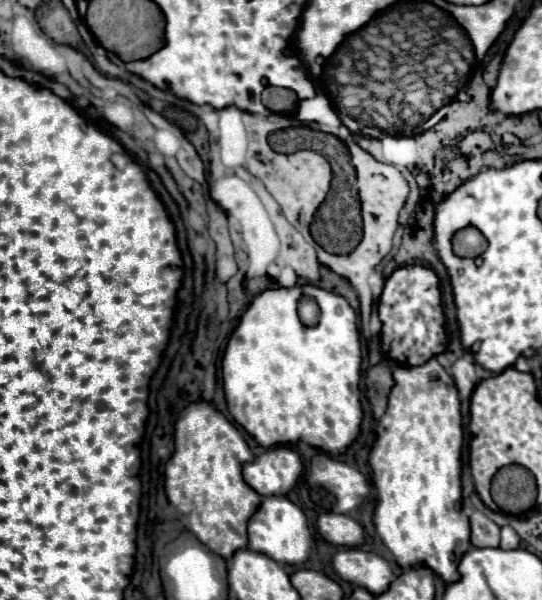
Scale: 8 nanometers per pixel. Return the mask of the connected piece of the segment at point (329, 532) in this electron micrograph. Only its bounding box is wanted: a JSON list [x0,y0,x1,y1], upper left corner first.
[317,512,365,546]

